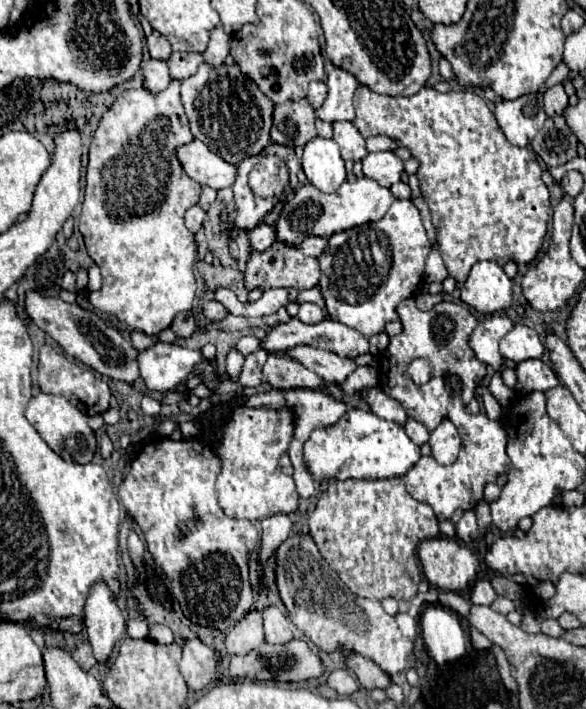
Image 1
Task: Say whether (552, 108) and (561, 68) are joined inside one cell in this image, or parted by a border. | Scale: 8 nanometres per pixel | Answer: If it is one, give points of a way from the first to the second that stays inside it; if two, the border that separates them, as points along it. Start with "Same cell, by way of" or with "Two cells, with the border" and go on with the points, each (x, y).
Two cells, with the border (542, 94), (544, 94), (549, 88), (555, 86), (555, 84), (563, 83)

